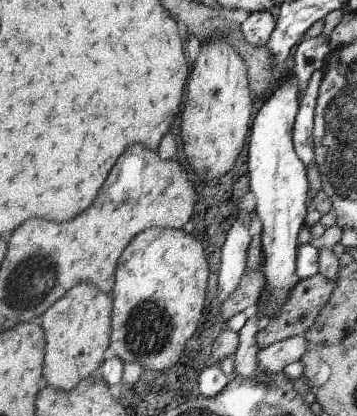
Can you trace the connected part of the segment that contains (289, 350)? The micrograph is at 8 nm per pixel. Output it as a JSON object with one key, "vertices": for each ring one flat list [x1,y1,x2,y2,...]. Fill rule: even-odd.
{"vertices":[[293,336,280,342,275,342,266,348,261,348,257,354,258,371,267,374,278,374,283,369,296,361,301,361,301,356,306,350,306,337]]}

